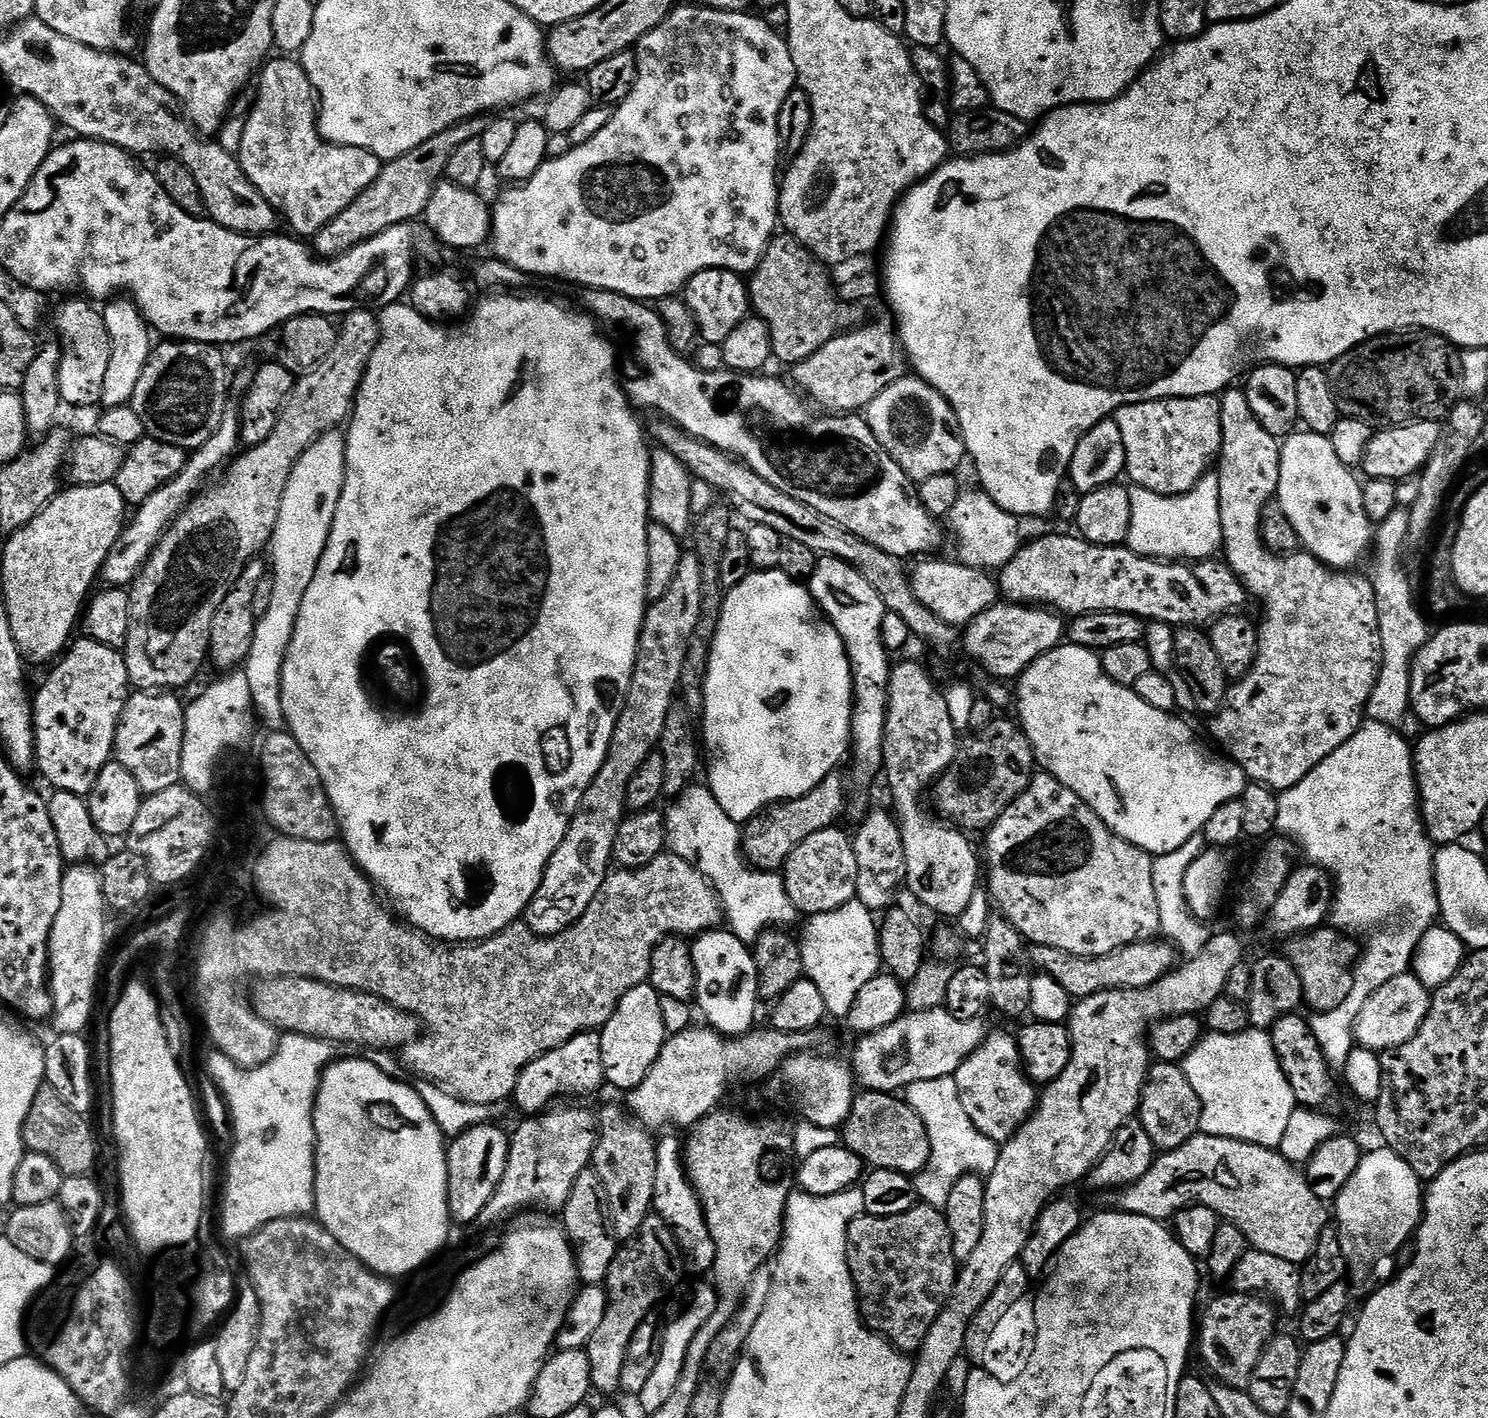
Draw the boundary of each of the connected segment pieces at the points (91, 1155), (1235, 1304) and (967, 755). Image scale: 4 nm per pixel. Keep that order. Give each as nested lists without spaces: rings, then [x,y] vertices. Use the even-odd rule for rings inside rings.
[[[47,1086],[41,1088],[40,1093],[34,1098],[34,1106],[30,1106],[30,1114],[26,1114],[24,1123],[25,1149],[34,1152],[44,1152],[58,1170],[65,1176],[86,1176],[96,1164],[97,1133],[87,1124],[81,1113],[73,1110],[62,1098]]]
[[[1236,1292],[1233,1296],[1218,1297],[1205,1310],[1204,1317],[1198,1320],[1198,1352],[1200,1348],[1205,1366],[1216,1375],[1219,1383],[1241,1390],[1247,1389],[1254,1366],[1258,1366],[1258,1358],[1277,1331],[1278,1317],[1277,1309],[1272,1304],[1263,1304],[1259,1295],[1247,1295]]]
[[[1015,719],[996,720],[977,736],[971,736],[957,747],[954,762],[930,789],[930,804],[935,815],[968,834],[983,833],[991,828],[1005,808],[1027,790],[1038,772],[1034,750]]]

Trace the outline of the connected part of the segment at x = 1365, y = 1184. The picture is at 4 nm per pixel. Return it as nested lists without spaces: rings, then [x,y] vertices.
[[[1386,1146],[1361,1155],[1354,1176],[1342,1186],[1334,1201],[1334,1220],[1340,1223],[1338,1235],[1349,1269],[1364,1276],[1375,1260],[1392,1256],[1407,1240],[1413,1239],[1422,1219],[1422,1181],[1398,1154]]]

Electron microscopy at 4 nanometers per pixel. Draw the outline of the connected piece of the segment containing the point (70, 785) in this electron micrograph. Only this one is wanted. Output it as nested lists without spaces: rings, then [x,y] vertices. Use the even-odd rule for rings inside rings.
[[[87,638],[78,640],[55,661],[56,676],[60,681],[48,689],[40,688],[37,692],[35,689],[32,729],[36,735],[35,767],[38,772],[40,768],[41,774],[53,784],[51,787],[55,791],[69,791],[84,798],[94,782],[98,782],[102,766],[113,759],[118,718],[130,692],[127,687],[116,688],[112,681],[112,676],[127,677],[123,651],[102,646],[102,642]],[[67,676],[84,676],[84,688],[68,688],[64,681]],[[75,716],[80,716],[80,720],[72,720]]]

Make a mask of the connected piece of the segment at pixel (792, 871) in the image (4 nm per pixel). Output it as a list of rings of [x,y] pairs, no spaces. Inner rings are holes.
[[[837,826],[818,830],[818,834],[806,838],[806,842],[802,842],[802,846],[798,846],[784,864],[782,875],[786,894],[790,894],[790,902],[797,913],[805,917],[833,912],[856,899],[858,858],[854,858],[852,836],[842,829]]]

